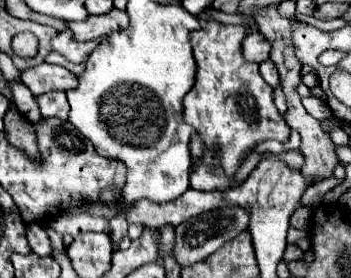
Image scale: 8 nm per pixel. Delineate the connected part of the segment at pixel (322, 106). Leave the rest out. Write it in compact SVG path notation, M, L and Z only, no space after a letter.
M305 97L303 99L303 107L315 117L315 119L319 119L319 121L327 121L329 117L331 117L331 109L327 107L327 103L325 101L321 101L319 97Z

